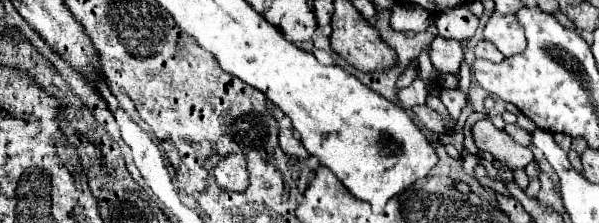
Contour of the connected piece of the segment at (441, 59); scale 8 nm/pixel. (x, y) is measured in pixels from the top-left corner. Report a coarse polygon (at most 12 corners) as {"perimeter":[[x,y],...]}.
{"perimeter":[[436,36],[430,60],[440,74],[456,74],[462,62],[458,40]]}

